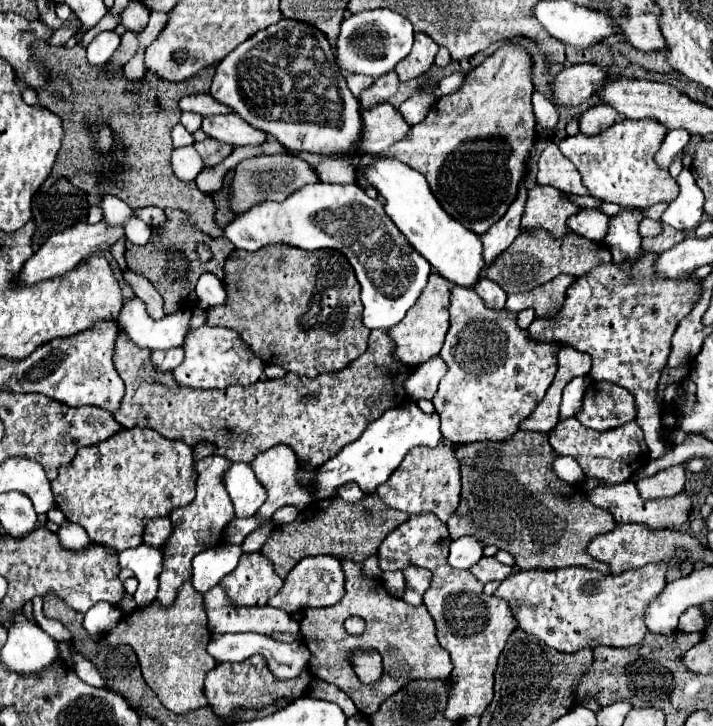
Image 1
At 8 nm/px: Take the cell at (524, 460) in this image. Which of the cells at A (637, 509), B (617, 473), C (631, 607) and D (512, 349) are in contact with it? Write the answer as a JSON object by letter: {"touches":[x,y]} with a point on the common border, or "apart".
{"A":{"touches":[599,507]},"B":{"touches":[551,445]},"C":{"touches":[564,567]},"D":{"touches":[488,441]}}

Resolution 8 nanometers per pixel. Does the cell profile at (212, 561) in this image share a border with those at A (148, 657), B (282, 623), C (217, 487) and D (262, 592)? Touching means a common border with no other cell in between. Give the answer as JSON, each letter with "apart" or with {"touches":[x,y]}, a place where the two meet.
{"A":{"touches":[196,589]},"B":{"touches":[210,589]},"C":{"touches":[199,553]},"D":{"touches":[233,570]}}

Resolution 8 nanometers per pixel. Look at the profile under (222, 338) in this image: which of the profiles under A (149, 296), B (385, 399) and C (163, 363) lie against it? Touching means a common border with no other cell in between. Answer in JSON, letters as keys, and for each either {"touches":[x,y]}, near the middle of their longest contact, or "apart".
{"A":"apart","B":{"touches":[211,388]},"C":{"touches":[182,359]}}

